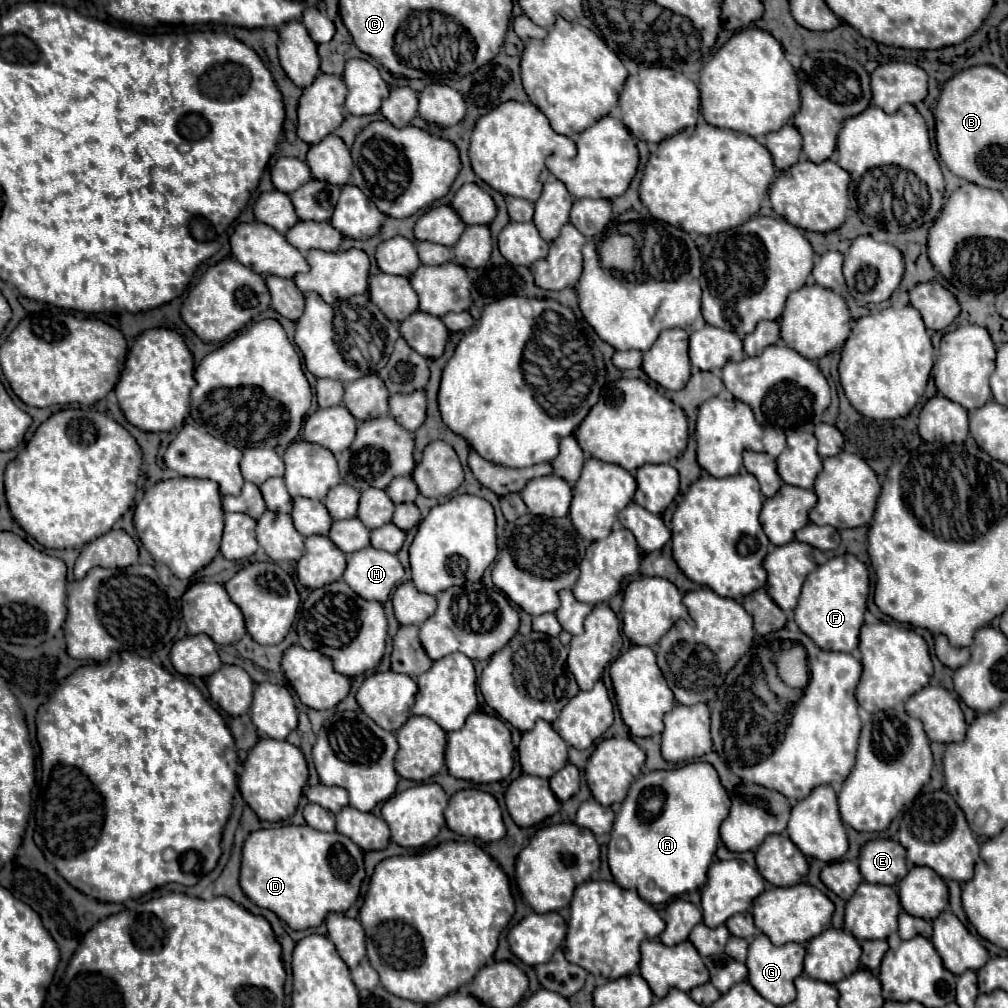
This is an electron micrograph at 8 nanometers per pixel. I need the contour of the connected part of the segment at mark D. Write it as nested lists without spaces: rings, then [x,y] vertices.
[[[285,825],[277,829],[261,829],[247,837],[243,845],[241,859],[241,889],[247,897],[263,907],[273,911],[283,923],[287,923],[293,931],[303,931],[309,927],[317,927],[323,923],[327,913],[345,913],[355,899],[359,897],[359,887],[365,877],[363,867],[363,851],[349,841],[349,837],[341,837],[341,833],[321,833],[309,825]]]

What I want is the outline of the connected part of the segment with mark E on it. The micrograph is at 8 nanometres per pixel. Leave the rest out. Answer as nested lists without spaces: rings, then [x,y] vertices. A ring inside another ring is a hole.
[[[873,839],[861,849],[859,871],[867,883],[895,887],[907,873],[905,849],[891,839]]]

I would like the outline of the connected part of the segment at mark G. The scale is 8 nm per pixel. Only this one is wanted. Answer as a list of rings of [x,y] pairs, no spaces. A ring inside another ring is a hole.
[[[757,935],[749,943],[749,955],[747,955],[747,969],[749,969],[749,983],[755,987],[755,991],[771,1001],[777,1007],[787,1005],[795,997],[795,977],[803,973],[803,957],[805,957],[805,947],[799,943],[785,943],[781,947],[773,945],[767,935]]]

